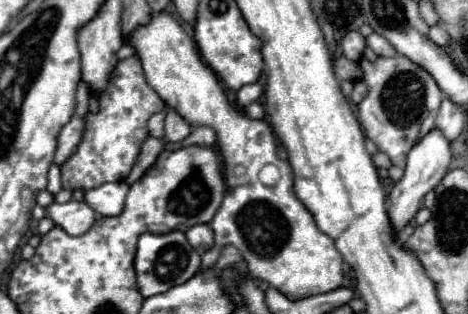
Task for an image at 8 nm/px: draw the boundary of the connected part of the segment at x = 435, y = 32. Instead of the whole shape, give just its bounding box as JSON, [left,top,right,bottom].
[429,25,449,45]

